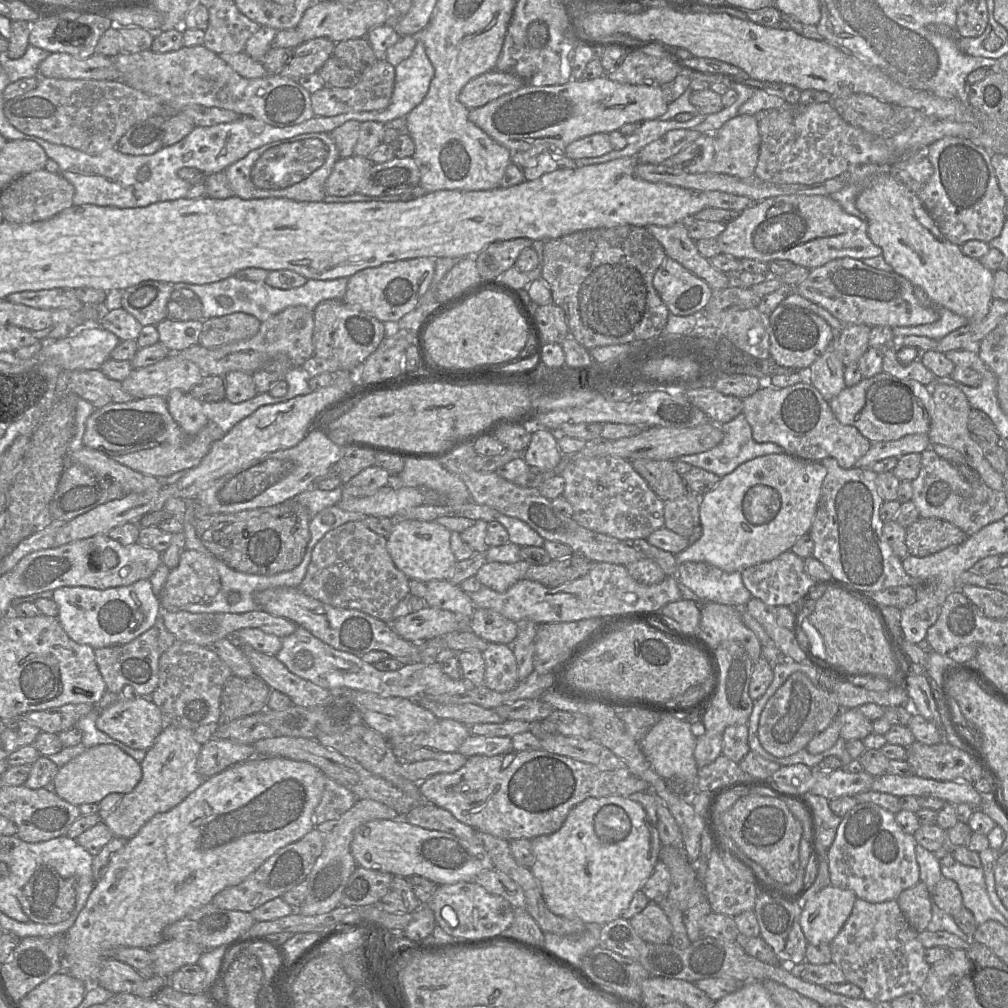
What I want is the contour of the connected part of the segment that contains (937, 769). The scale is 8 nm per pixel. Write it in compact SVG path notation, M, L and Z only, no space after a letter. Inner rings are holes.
M915 741L906 748L906 761L913 769L913 775L925 779L974 784L983 776L979 765L970 756L970 753L967 753L945 741L936 745L926 745Z

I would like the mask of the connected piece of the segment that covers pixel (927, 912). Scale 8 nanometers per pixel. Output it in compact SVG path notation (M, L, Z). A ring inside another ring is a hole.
M918 882L902 891L897 899L905 918L917 932L927 930L932 919L932 898L927 885Z

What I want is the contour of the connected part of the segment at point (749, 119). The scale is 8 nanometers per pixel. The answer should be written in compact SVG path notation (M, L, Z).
M737 115L716 133L713 173L748 178L755 174L761 145L756 115Z

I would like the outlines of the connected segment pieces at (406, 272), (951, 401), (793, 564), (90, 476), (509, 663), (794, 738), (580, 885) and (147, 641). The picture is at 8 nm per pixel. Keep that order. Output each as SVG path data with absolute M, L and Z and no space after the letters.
M419 257L360 270L349 277L343 301L381 322L398 322L419 305L419 300L430 288L435 273L435 259Z
M935 383L930 390L934 402L934 412L928 431L931 444L942 444L957 450L964 457L966 464L979 474L981 480L989 488L995 491L1004 491L1003 476L995 471L986 460L977 439L968 428L969 413L972 407L966 395L959 388L942 383Z
M785 551L773 560L744 569L741 571L741 577L752 597L760 599L771 607L792 607L798 602L803 603L817 583L806 572L804 559L792 551Z
M69 463L49 503L49 511L53 520L70 521L101 504L121 499L125 497L126 494L126 491L117 482L111 482L97 472L78 463Z
M489 644L482 652L485 661L484 685L497 692L512 690L520 682L511 646Z
M802 672L791 674L768 700L761 712L758 737L770 754L784 758L806 749L808 743L823 732L841 712L834 694L812 683Z
M623 796L589 797L570 810L558 831L532 839L535 863L531 871L542 887L551 912L568 919L604 925L621 917L634 894L643 888L660 860L662 846L657 828L640 803Z
M159 617L156 623L129 643L95 649L96 663L106 690L119 695L125 686L133 688L136 696L150 697L159 683L159 660L161 655L175 642Z

